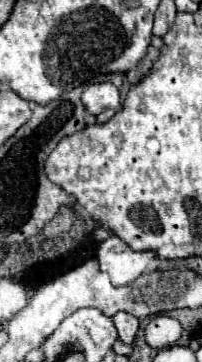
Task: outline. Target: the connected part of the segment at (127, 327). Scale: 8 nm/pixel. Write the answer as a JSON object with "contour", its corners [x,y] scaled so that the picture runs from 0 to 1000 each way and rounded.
{"contour":[[[579,862],[559,873],[559,890],[589,912],[589,934],[619,945],[619,950],[658,950],[668,939],[668,923],[688,917],[688,884],[629,862]]]}

